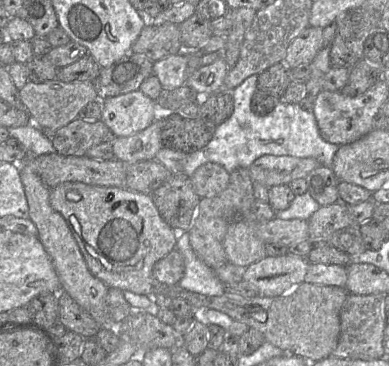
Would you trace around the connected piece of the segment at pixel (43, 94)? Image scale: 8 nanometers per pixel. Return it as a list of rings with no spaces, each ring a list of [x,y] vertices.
[[[58,78],[45,82],[27,81],[19,90],[23,108],[31,122],[40,129],[58,130],[79,117],[81,110],[91,101],[99,99],[92,82],[63,82]]]

